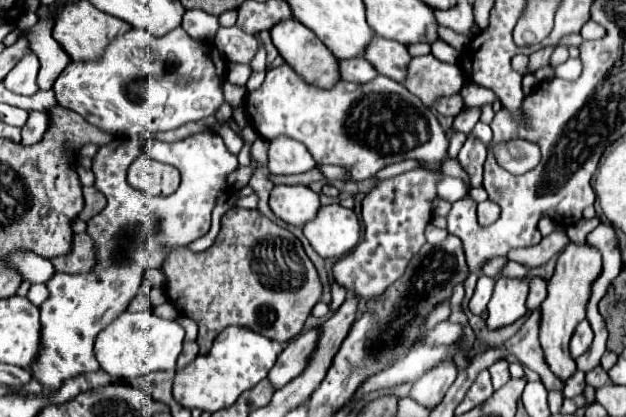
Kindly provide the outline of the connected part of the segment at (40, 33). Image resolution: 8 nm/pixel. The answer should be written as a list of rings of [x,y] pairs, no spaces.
[[[38,20],[32,28],[20,30],[20,38],[30,38],[28,44],[40,58],[40,72],[38,72],[38,88],[52,90],[54,78],[58,78],[60,70],[70,64],[68,54],[58,46],[52,38],[52,20]]]

